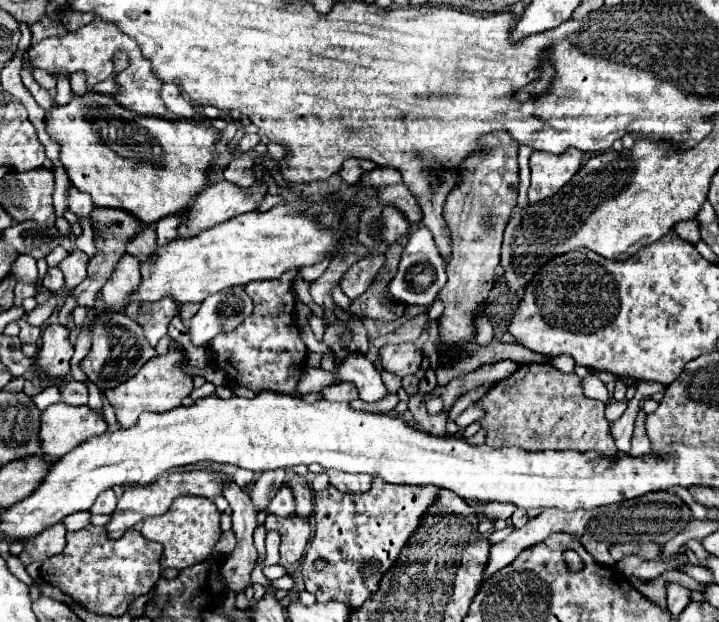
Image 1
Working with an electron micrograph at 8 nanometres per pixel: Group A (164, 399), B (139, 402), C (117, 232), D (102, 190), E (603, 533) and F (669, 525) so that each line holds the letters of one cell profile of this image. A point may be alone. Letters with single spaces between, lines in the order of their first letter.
A B
C
D
E F

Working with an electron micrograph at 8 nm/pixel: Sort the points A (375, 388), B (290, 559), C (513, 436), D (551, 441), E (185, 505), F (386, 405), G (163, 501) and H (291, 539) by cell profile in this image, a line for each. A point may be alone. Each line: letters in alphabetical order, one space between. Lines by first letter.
A
B H
C D
E
F
G

